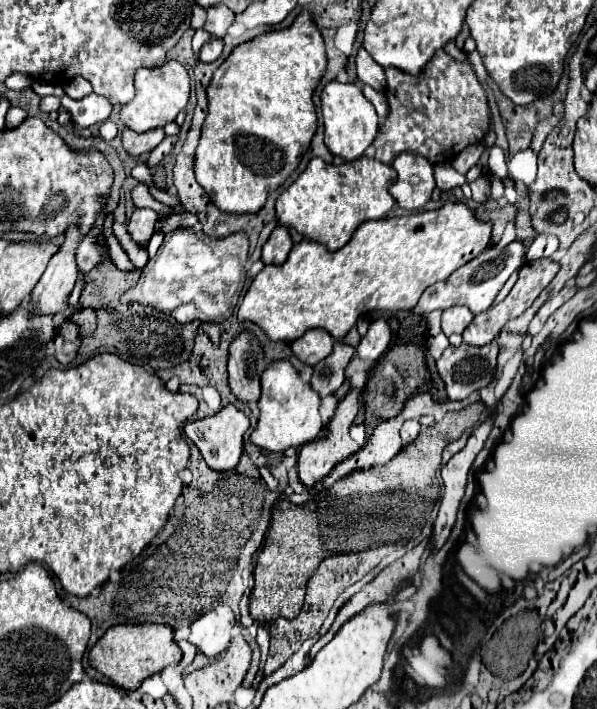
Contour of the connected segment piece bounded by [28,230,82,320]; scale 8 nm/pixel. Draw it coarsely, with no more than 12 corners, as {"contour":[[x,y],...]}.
{"contour":[[68,230],[60,252],[30,294],[30,314],[66,316],[78,278],[74,252]]}

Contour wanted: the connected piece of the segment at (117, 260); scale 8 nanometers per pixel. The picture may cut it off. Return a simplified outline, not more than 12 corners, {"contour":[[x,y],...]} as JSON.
{"contour":[[106,216],[104,236],[110,256],[120,270],[134,270],[134,264],[112,234],[112,216]]}

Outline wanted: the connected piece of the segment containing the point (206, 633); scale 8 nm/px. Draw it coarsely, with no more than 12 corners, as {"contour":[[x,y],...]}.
{"contour":[[220,604],[192,624],[188,642],[206,656],[228,648],[236,616]]}

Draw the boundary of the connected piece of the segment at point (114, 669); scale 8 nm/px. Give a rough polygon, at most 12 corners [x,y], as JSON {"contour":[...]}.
{"contour":[[120,624],[90,666],[124,690],[176,664],[168,624]]}

